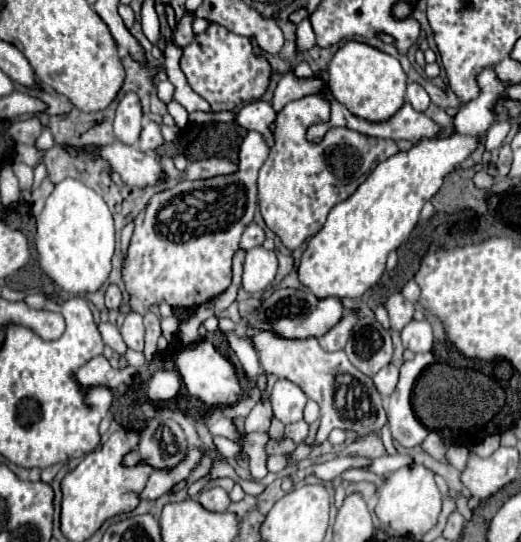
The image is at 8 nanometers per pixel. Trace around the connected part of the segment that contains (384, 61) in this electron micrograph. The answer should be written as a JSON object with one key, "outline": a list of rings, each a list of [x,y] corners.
{"outline":[[[347,41],[331,59],[329,65],[329,91],[333,97],[343,103],[355,117],[367,119],[371,123],[381,123],[391,119],[405,103],[407,75],[401,63],[365,43]]]}

